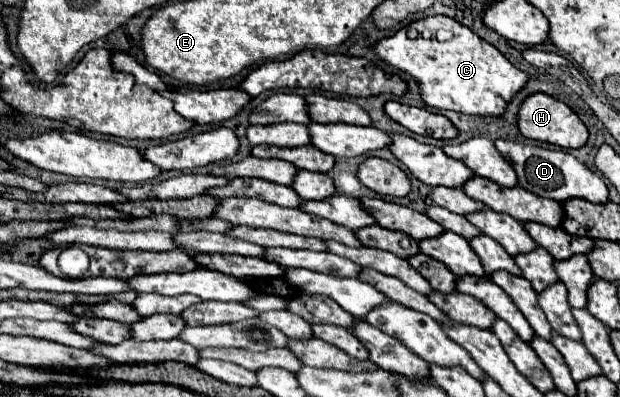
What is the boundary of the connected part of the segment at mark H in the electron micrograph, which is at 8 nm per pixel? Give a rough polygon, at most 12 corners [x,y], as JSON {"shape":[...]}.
{"shape":[[525,99],[519,129],[529,139],[579,149],[589,131],[563,101]]}

